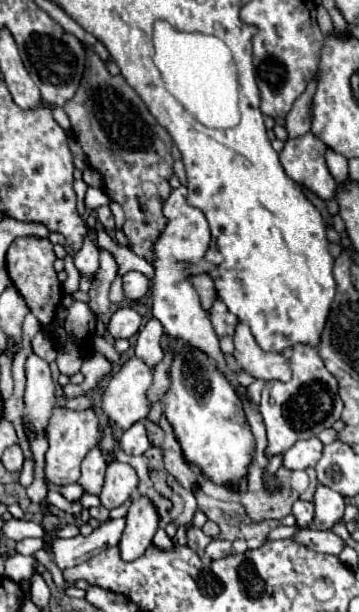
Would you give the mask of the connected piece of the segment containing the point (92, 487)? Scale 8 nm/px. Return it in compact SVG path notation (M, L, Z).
M95 446L93 450L89 450L85 460L81 462L79 484L83 486L85 492L89 492L89 494L99 494L101 492L103 478L105 478L105 468L107 468L107 462L105 462L99 446Z

